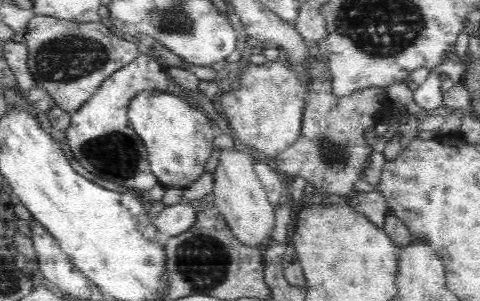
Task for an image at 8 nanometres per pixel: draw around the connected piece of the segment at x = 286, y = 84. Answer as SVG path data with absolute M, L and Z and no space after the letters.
M269 46L269 53L265 51L267 55L266 62L263 65L248 65L240 71L237 75L239 78L239 86L237 88L227 88L224 90L224 93L221 96L221 105L223 106L223 116L228 120L229 129L238 143L241 143L244 147L249 147L253 150L258 156L265 156L271 160L274 160L280 153L283 153L287 147L293 145L299 135L301 135L301 121L302 121L302 109L305 108L305 91L303 90L303 85L296 78L296 71L292 66L285 63L284 54L277 55L277 51L271 51Z

